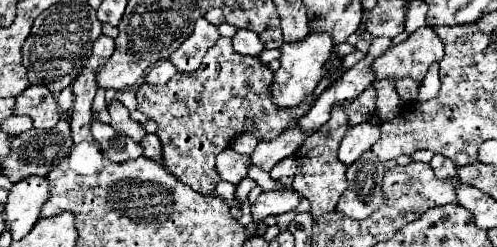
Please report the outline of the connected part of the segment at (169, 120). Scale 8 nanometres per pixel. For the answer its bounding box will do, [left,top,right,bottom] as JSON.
[136,37,314,193]

